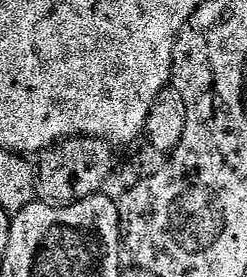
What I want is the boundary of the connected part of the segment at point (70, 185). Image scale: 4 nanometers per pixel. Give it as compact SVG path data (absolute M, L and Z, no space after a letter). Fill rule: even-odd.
M69 137L44 150L36 171L36 195L53 205L72 205L97 196L116 169L117 146L102 137ZM41 160L41 161L40 161Z

